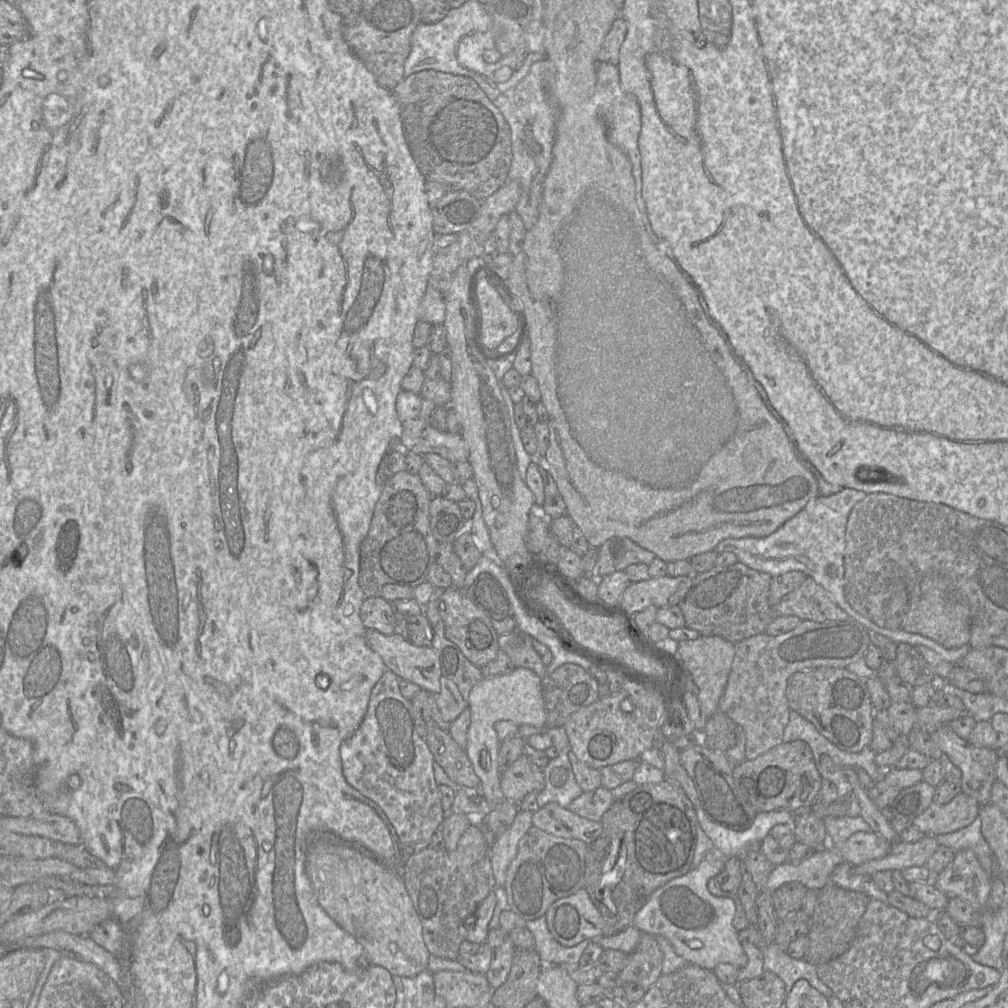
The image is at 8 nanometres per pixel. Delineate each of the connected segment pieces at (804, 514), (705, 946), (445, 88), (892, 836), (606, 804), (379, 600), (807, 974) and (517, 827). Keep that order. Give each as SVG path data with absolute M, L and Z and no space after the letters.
M843 488L831 496L818 496L811 499L806 506L794 517L786 521L779 529L767 537L755 538L728 538L721 541L714 549L718 553L732 552L738 561L749 568L778 576L790 571L800 571L821 585L830 595L831 599L843 609L851 619L862 624L866 629L879 633L895 643L907 643L912 646L923 645L941 658L957 664L971 649L969 644L956 649L947 649L920 634L899 630L890 630L878 626L864 617L847 602L844 595L844 550L846 547L846 525L852 508L866 497L867 493L851 488Z
M713 848L697 867L654 891L635 915L632 925L642 933L667 938L674 951L689 964L708 970L720 963L744 967L748 959L733 926L735 903L729 898L715 897L707 888L708 881L717 877L728 859Z
M432 69L404 77L393 89L406 142L426 181L438 182L446 192L463 190L483 201L507 181L512 160L511 132L500 110L470 77Z
M854 767L845 768L844 773L852 786L852 792L858 799L860 816L870 826L871 831L882 836L889 842L897 841L898 834L892 828L890 821L881 814L881 811L864 791Z
M601 786L595 790L584 792L570 803L568 809L581 817L600 822L603 814L613 803L612 791Z
M375 596L365 598L360 609L360 616L366 629L392 635L395 634L395 611L392 603L380 596Z
M775 943L768 944L763 950L763 969L778 975L785 983L786 996L791 991L796 981L803 979L819 991L826 998L833 995L818 977L817 967L806 959L795 959L786 951L782 951Z
M518 811L512 825L490 846L490 860L496 887L504 887L508 867L517 855L521 838L533 826L533 812Z

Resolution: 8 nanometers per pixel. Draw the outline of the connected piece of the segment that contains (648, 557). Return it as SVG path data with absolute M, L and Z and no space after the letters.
M614 537L599 548L597 579L616 571L624 571L632 564L649 565L656 555L627 537Z

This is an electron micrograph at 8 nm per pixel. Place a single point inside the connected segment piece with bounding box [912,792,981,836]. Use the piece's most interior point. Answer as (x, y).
(961, 811)

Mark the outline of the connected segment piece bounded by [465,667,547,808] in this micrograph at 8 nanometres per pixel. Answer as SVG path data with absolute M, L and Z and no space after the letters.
M515 667L508 674L483 678L471 690L468 700L471 723L467 732L466 754L476 775L480 778L482 797L487 808L494 807L504 800L501 790L501 766L499 762L500 740L495 724L501 720L514 724L545 727L547 714L542 695L542 678L534 671Z

